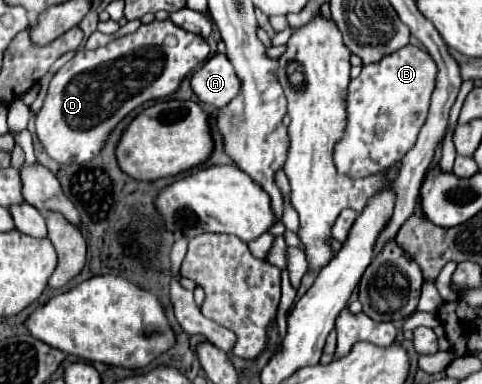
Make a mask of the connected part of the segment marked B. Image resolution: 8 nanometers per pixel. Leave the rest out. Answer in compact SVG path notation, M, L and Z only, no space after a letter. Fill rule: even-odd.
M412 44L384 56L380 62L362 66L362 74L350 80L346 88L346 128L340 142L334 146L334 164L338 172L346 174L348 178L366 178L404 158L404 154L412 148L412 142L416 142L416 134L424 124L424 114L428 114L434 82L436 62L432 62L432 56L424 48Z

